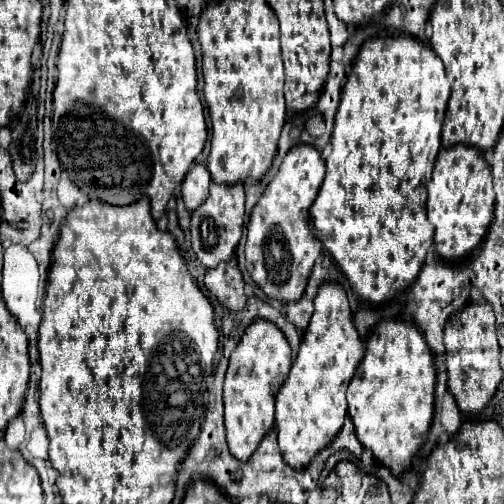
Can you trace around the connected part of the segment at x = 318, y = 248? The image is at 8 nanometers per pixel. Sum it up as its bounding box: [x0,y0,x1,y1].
[246,144,326,302]

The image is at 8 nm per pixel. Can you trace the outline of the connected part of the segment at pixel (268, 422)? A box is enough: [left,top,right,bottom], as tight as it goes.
[224,320,292,462]

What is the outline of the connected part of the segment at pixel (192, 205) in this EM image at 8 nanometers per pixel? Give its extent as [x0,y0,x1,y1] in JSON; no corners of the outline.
[182,162,212,212]

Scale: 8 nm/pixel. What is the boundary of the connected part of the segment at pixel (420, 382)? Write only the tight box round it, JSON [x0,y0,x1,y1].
[348,320,436,476]

